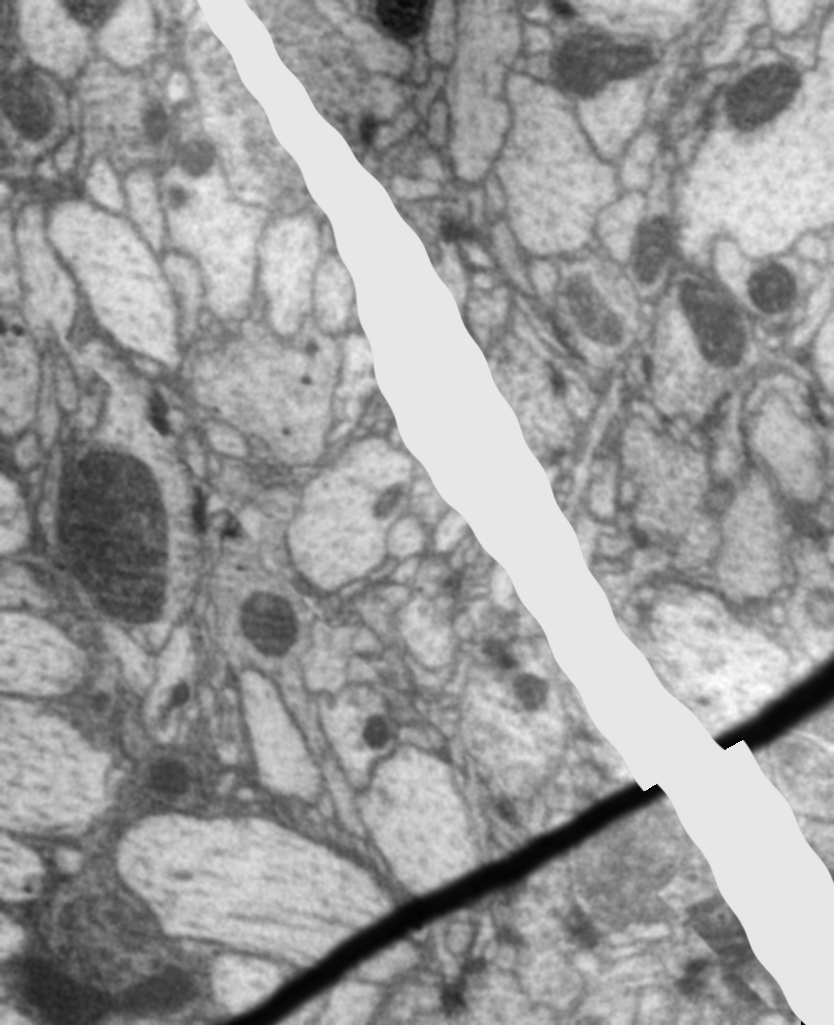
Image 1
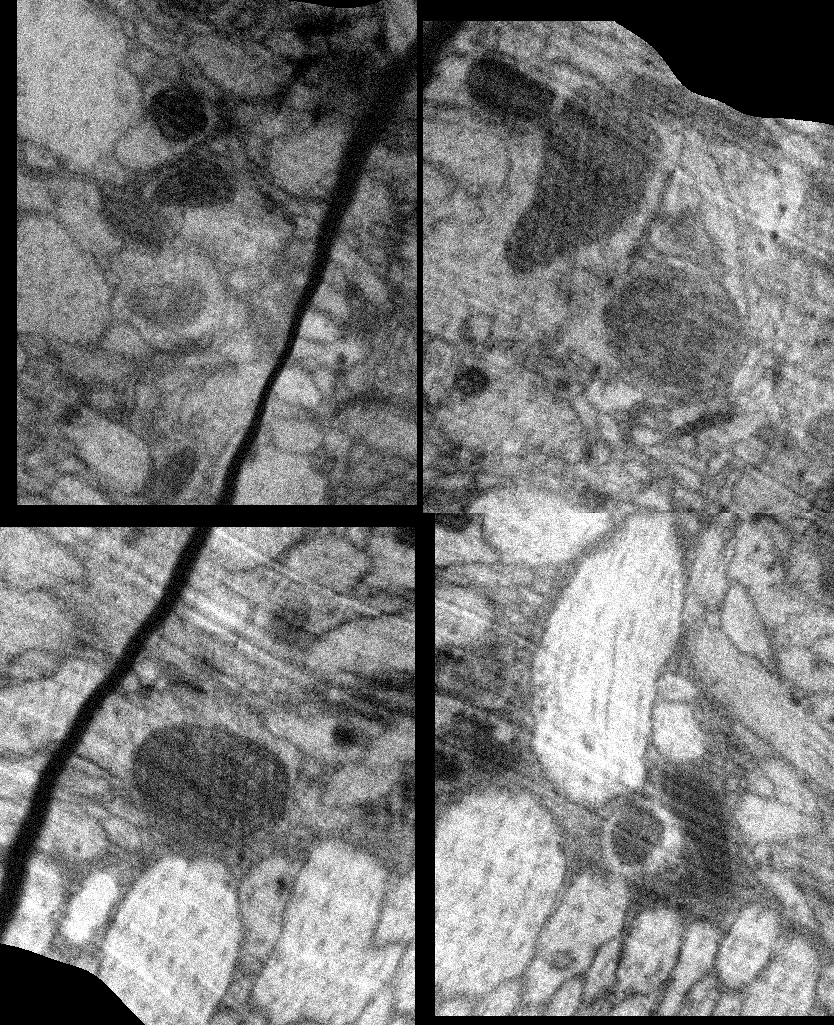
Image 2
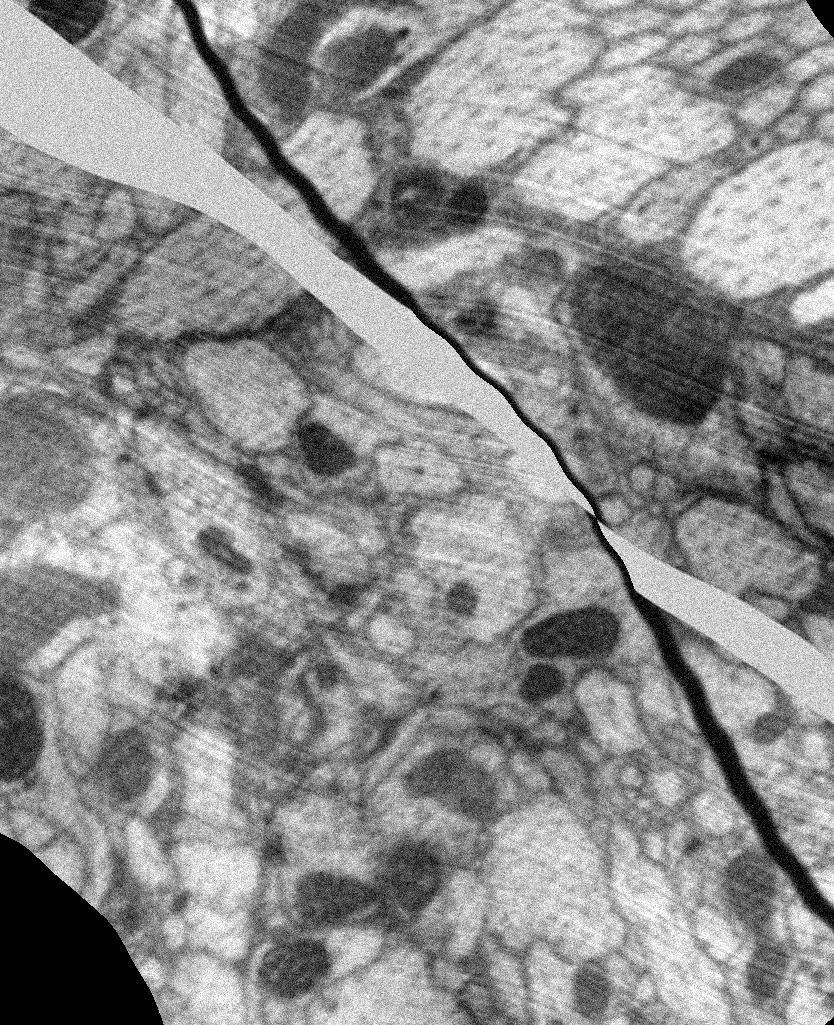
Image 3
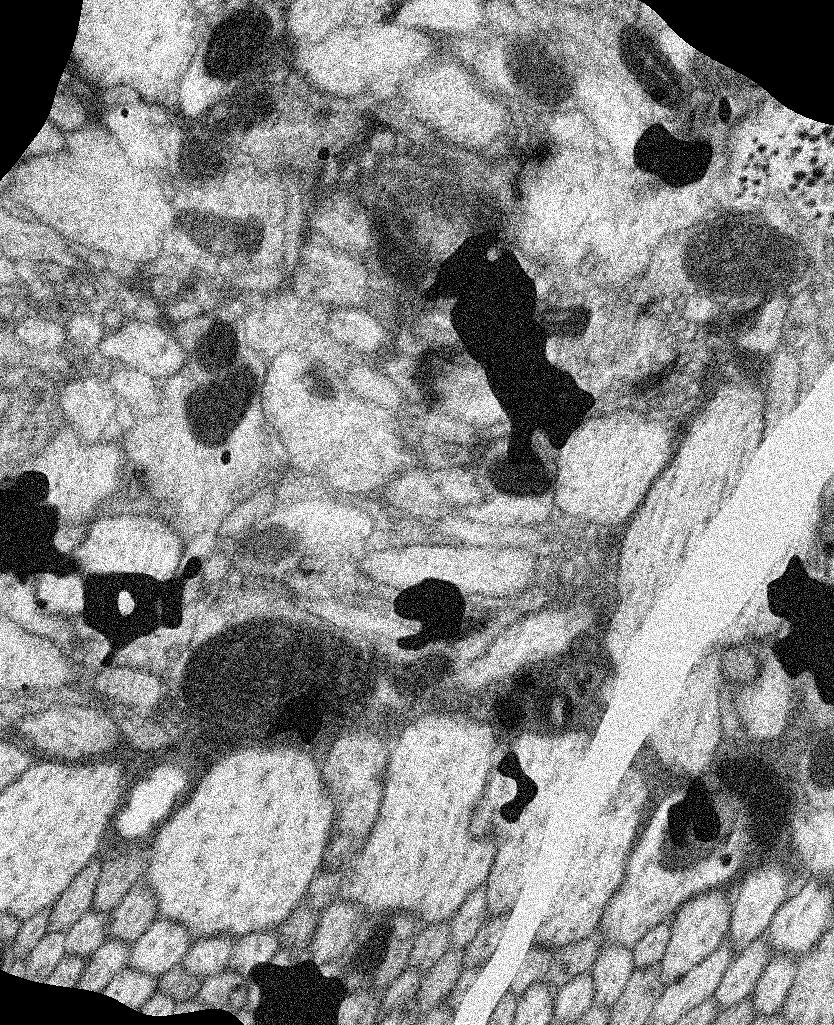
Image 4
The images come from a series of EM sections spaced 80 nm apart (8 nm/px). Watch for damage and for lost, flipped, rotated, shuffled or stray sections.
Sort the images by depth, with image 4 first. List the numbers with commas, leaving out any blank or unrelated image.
4, 3, 2, 1

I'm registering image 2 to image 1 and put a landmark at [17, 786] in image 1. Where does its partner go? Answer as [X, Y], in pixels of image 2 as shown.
[494, 911]

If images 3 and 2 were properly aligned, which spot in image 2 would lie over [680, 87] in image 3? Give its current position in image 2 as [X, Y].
[330, 996]

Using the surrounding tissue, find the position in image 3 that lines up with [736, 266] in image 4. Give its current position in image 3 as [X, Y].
[43, 449]

